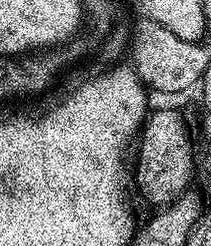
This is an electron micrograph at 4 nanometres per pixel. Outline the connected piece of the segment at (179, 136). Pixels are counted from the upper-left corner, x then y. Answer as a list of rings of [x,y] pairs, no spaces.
[[[173,108],[150,111],[135,148],[136,191],[145,195],[147,203],[166,206],[176,202],[184,192],[190,191],[189,179],[192,176],[193,140],[189,137],[189,128],[185,125],[184,118]]]

